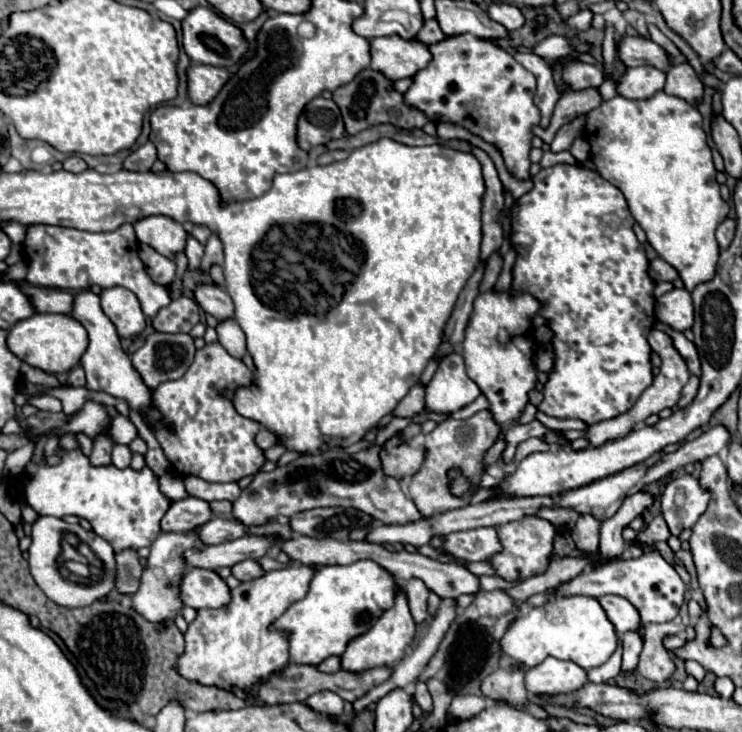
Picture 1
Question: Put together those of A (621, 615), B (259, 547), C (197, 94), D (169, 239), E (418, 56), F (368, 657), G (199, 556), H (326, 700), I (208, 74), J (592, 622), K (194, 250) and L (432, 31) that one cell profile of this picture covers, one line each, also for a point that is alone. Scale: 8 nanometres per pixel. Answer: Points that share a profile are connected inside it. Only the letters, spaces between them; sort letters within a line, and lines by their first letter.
A
B G
C I
D
E
F
H
J
K
L

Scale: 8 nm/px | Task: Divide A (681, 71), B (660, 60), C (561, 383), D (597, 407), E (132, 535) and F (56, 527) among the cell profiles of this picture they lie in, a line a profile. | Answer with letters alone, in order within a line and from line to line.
A
B
C D
E
F

